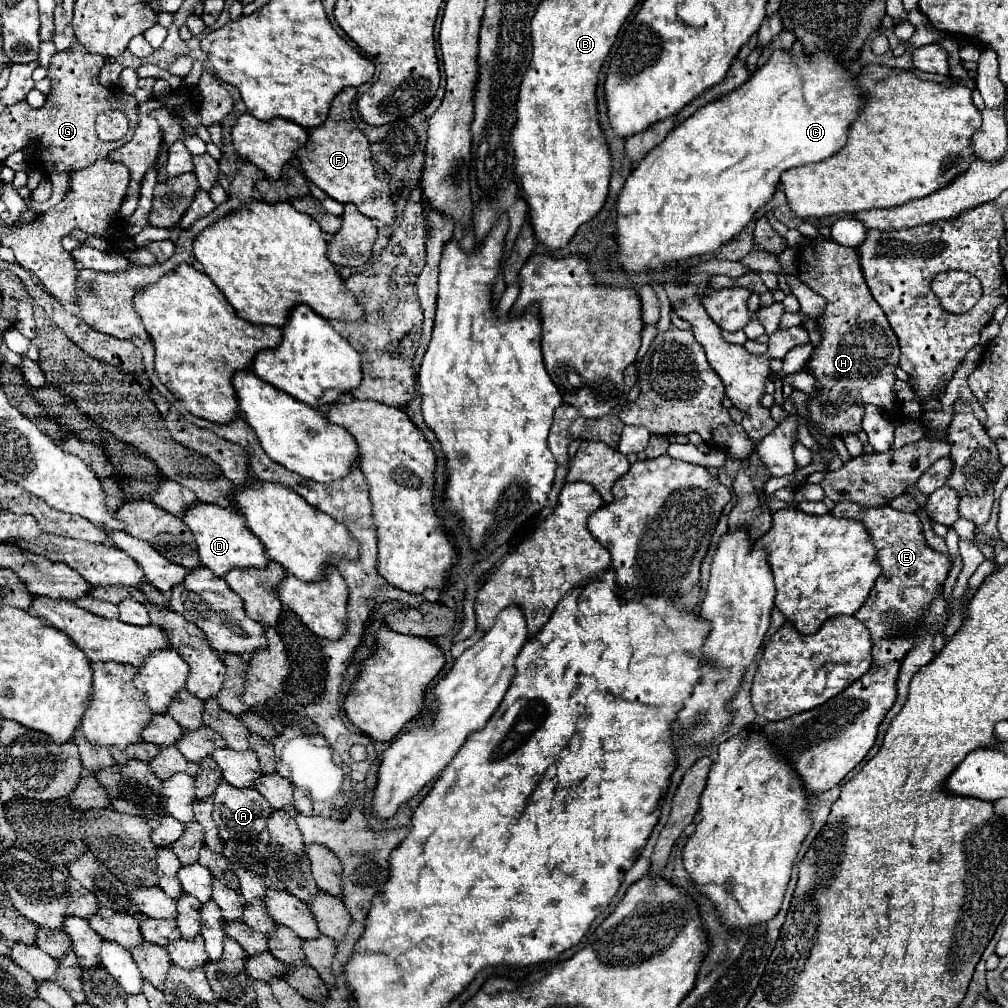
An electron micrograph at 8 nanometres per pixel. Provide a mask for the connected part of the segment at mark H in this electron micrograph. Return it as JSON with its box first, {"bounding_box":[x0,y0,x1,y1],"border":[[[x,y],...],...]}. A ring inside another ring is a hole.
{"bounding_box":[797,237,901,445],"border":[[[817,237],[817,239],[807,241],[805,249],[799,251],[797,261],[801,261],[799,263],[799,279],[811,291],[815,291],[817,295],[821,295],[827,301],[823,315],[817,319],[819,329],[821,329],[821,343],[813,347],[813,355],[807,361],[809,373],[819,383],[815,397],[811,397],[809,405],[807,405],[807,409],[809,409],[807,425],[817,427],[819,433],[823,437],[827,437],[827,443],[833,445],[835,437],[845,439],[849,433],[857,435],[861,431],[865,405],[875,405],[879,409],[885,409],[887,413],[895,413],[897,397],[895,397],[893,385],[897,381],[895,369],[899,367],[901,349],[899,349],[897,335],[893,333],[883,309],[873,299],[873,295],[871,295],[871,291],[863,279],[859,257],[857,257],[857,251],[853,247],[845,247],[845,245],[839,245],[835,241]]]}

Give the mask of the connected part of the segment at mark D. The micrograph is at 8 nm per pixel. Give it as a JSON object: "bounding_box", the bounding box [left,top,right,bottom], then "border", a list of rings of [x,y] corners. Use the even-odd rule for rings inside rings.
{"bounding_box":[181,503,269,577],"border":[[[193,503],[183,511],[181,519],[195,537],[201,565],[211,569],[217,577],[223,577],[231,567],[265,567],[269,563],[261,541],[245,527],[243,517],[235,509]]]}

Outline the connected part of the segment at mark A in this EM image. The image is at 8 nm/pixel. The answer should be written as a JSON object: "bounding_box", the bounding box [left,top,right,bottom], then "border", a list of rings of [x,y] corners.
{"bounding_box":[213,781,271,841],"border":[[[219,781],[213,803],[213,821],[223,839],[255,841],[265,827],[265,817],[271,813],[271,805],[257,789],[237,789],[227,781]]]}

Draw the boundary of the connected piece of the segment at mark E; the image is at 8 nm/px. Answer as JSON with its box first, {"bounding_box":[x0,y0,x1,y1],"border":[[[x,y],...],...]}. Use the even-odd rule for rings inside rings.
{"bounding_box":[831,501,951,643],"border":[[[841,501],[835,505],[831,515],[837,519],[845,517],[861,521],[871,539],[883,539],[883,547],[877,547],[877,563],[883,571],[877,577],[869,597],[853,617],[857,617],[871,631],[873,643],[879,643],[881,639],[915,635],[923,627],[933,599],[943,589],[943,583],[951,571],[951,559],[927,545],[921,531],[921,521],[915,513],[903,513],[889,505],[881,509],[865,509],[857,503]]]}

